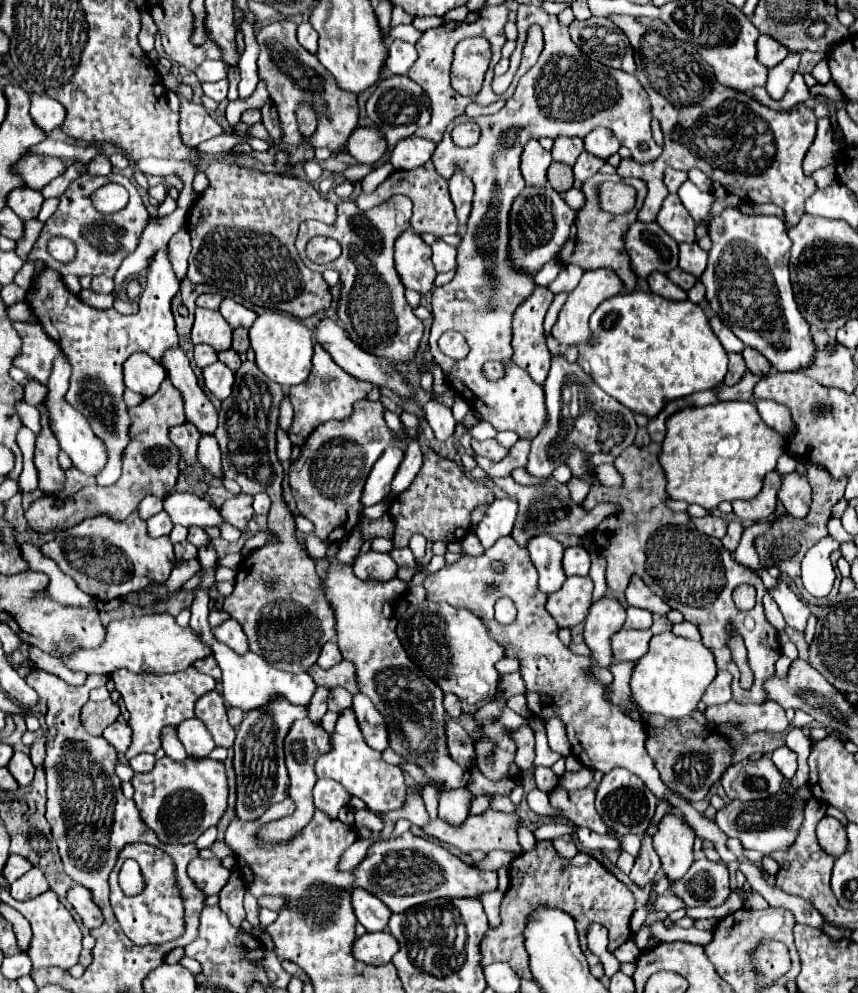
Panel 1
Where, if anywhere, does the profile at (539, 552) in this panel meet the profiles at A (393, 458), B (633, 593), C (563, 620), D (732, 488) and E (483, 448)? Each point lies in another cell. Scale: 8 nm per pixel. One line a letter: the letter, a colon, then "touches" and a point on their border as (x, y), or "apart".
A: apart
B: apart
C: touches (559, 588)
D: apart
E: apart

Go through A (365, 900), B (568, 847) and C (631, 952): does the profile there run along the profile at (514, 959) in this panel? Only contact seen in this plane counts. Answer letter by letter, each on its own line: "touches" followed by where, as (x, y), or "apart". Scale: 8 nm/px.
A: apart
B: touches (558, 854)
C: touches (622, 945)

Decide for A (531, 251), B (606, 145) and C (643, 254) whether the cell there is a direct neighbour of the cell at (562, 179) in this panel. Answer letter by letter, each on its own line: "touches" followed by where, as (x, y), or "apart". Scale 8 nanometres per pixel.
A: touches (555, 189)
B: apart
C: apart

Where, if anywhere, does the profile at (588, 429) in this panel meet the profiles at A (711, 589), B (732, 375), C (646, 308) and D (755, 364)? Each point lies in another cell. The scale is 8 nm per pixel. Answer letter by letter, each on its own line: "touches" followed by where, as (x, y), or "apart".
A: touches (624, 449)
B: apart
C: touches (602, 388)
D: apart

